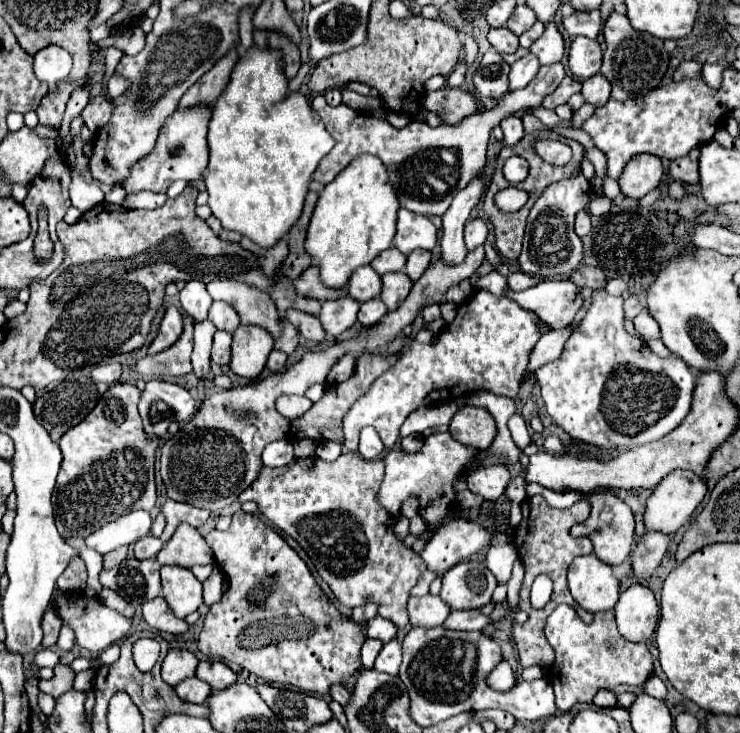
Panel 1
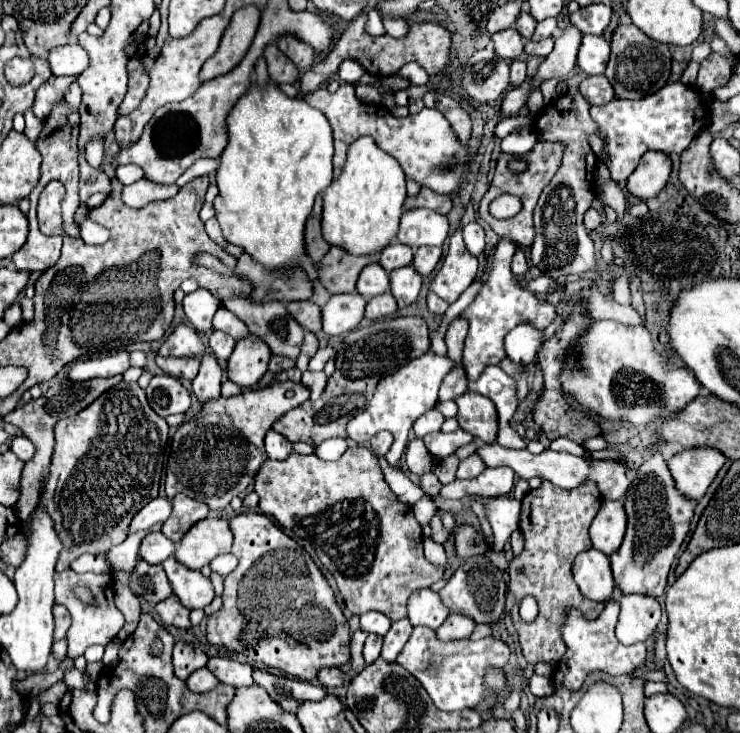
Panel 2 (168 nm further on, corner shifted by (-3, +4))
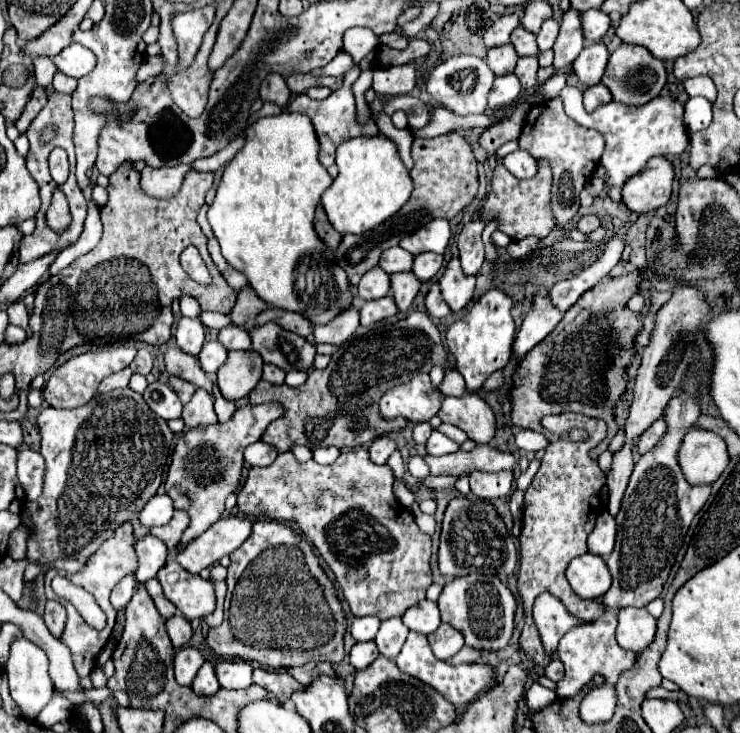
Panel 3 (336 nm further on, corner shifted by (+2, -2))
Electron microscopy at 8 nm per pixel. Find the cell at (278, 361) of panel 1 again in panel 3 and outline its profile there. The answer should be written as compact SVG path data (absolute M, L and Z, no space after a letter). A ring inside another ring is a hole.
M264 365L264 375L262 375L262 379L270 381L270 383L274 383L274 385L282 385L282 383L284 383L284 377L286 377L286 373L284 373L280 367L276 367L276 365Z

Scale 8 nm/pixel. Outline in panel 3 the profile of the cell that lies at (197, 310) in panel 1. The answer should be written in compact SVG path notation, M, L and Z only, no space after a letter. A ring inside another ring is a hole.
M182 317L178 327L176 327L176 345L178 349L182 349L188 355L198 355L202 345L204 345L204 325L200 323L200 319L188 319Z

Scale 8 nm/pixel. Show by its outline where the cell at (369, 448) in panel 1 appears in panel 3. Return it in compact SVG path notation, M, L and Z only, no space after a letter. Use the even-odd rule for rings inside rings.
M382 435L382 437L374 439L372 447L368 449L370 460L377 465L383 465L396 449L396 441L390 439L388 435Z

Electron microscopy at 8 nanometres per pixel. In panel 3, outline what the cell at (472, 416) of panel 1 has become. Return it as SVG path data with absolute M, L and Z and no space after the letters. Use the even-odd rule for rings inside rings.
M464 393L462 397L444 397L438 411L442 423L450 423L468 433L478 445L490 443L494 437L494 413L490 405L476 393Z

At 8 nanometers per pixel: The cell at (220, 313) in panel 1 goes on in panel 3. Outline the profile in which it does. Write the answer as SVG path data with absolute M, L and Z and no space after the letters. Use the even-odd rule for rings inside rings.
M226 325L220 329L218 333L220 343L230 351L230 349L238 349L238 351L250 351L252 349L252 341L250 335L244 327L238 325Z

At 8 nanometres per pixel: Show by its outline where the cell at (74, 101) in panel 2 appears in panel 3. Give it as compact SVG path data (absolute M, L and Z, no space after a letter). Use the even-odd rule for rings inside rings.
M56 73L52 87L54 87L56 91L60 91L60 93L68 93L68 95L70 95L70 93L76 89L76 81L74 81L72 77L66 77L64 73Z

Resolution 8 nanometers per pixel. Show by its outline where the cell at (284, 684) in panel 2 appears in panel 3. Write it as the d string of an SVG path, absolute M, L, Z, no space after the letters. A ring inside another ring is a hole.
M254 669L254 683L264 687L274 699L278 699L280 703L284 703L286 699L290 699L290 695L298 689L302 689L302 685L288 675L286 671L266 671L266 669Z

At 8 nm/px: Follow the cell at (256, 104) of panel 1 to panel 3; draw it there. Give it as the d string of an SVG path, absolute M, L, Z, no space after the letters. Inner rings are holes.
M282 111L246 129L246 145L226 165L216 199L208 207L208 221L230 267L246 275L262 301L296 311L312 325L330 323L354 301L348 275L336 267L336 259L326 257L332 249L314 231L316 205L332 181L318 161L318 139L310 119Z

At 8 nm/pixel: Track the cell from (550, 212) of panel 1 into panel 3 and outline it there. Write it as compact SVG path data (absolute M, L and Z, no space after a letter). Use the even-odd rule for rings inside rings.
M550 99L532 107L518 145L520 149L526 149L536 161L546 159L550 163L554 175L552 213L556 217L556 225L566 225L580 209L580 191L584 189L600 161L600 155L604 151L604 137L598 131L586 129L572 121L564 113L560 99Z

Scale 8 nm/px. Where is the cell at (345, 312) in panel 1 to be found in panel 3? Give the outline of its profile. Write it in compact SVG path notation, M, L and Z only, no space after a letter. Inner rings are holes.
M350 307L344 313L340 313L334 321L330 321L326 325L316 325L314 327L314 343L342 345L354 335L358 325L360 325L358 311L356 311L356 307Z

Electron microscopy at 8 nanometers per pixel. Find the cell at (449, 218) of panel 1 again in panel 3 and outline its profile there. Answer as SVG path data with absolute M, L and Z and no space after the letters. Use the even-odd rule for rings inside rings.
M452 257L448 267L446 267L446 271L440 277L440 289L442 289L442 295L444 295L446 303L450 305L450 309L454 313L462 311L472 301L474 285L476 285L476 279L474 277L466 277L462 273L460 259Z

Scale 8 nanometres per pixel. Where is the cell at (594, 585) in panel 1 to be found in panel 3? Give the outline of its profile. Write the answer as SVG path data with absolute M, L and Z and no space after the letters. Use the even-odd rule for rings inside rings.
M584 553L574 557L566 569L566 579L576 595L582 599L598 599L602 597L612 583L610 571L602 557L592 553Z

